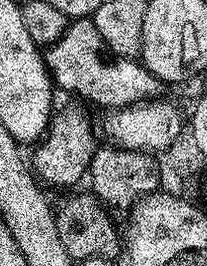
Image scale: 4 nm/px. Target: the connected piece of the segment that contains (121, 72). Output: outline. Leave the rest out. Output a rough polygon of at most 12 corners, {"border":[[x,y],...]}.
{"border":[[91,17],[46,46],[56,90],[109,111],[165,89],[113,56]]}

